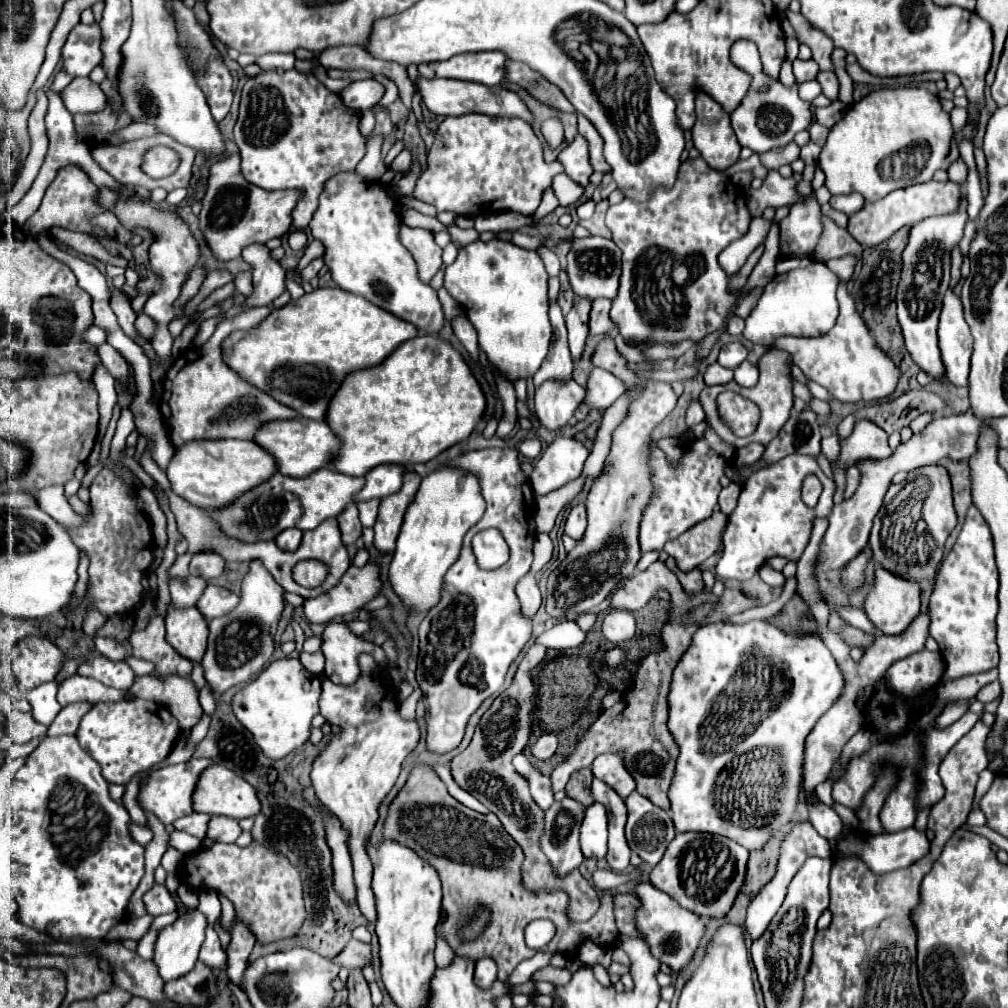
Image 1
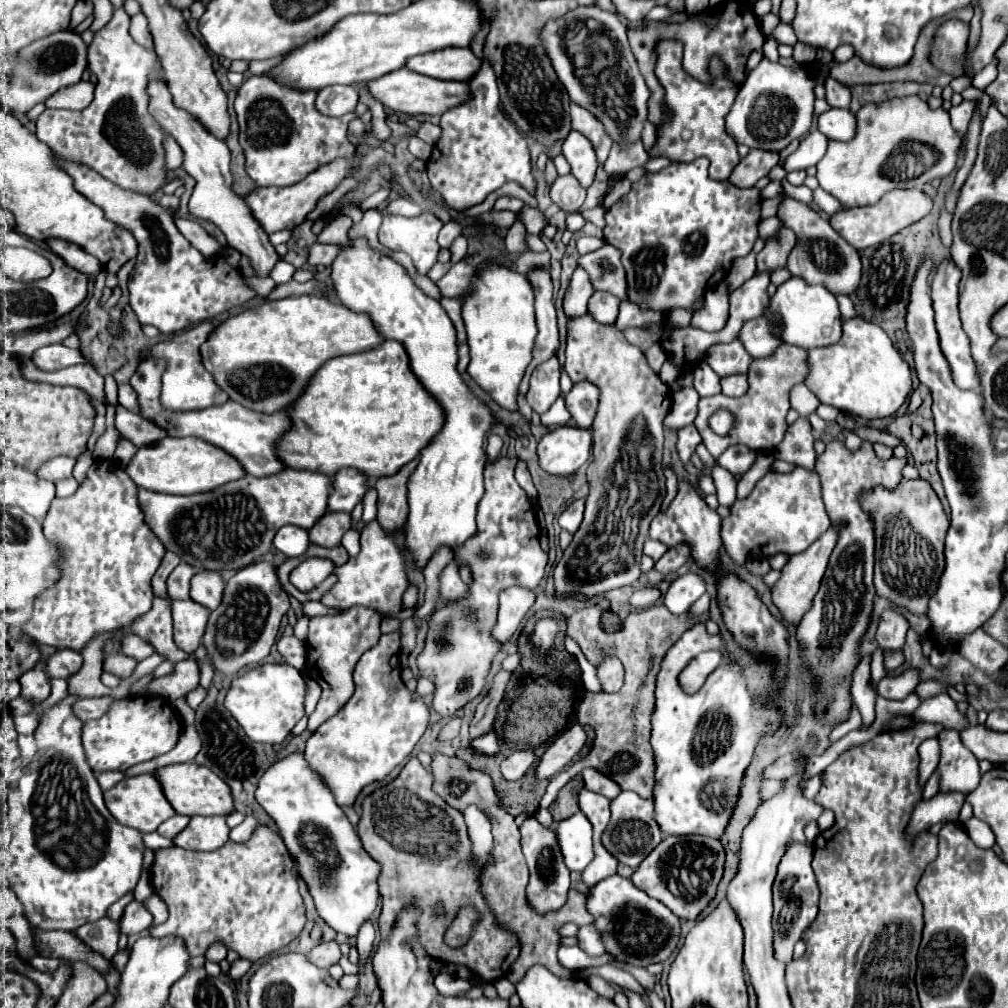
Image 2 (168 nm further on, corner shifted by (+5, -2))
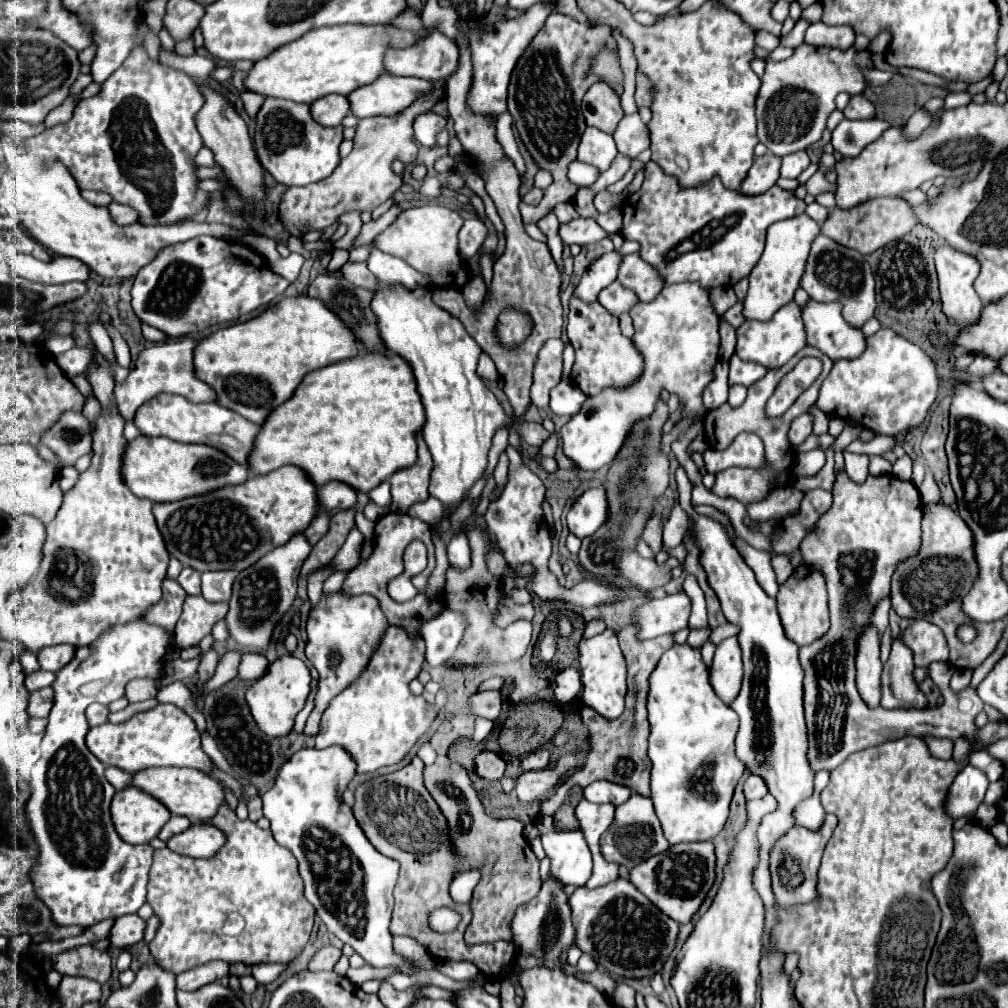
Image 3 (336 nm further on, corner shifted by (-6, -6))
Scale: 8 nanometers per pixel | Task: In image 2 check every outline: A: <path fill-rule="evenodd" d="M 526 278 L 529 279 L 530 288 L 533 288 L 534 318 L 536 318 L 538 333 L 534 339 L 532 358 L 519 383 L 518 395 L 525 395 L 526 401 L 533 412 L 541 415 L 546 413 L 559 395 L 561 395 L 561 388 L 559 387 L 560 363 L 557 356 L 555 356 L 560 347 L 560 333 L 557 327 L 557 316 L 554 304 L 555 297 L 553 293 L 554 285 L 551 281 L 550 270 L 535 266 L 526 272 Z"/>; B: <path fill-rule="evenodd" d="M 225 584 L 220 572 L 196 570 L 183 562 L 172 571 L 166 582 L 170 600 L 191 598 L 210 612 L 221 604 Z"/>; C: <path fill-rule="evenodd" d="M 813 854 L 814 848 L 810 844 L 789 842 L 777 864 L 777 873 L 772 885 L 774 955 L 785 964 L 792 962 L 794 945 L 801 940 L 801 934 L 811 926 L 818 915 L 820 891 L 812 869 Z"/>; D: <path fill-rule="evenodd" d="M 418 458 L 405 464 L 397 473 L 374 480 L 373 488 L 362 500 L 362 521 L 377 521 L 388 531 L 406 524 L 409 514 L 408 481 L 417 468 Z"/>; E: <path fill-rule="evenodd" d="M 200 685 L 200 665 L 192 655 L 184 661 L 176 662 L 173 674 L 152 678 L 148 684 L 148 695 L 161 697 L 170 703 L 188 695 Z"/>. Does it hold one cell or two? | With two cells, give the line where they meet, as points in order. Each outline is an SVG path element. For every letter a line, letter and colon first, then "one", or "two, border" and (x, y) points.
A: two, border (554, 356), (551, 355), (531, 373), (525, 394)
B: two, border (196, 570), (189, 582), (190, 597)
C: one
D: two, border (373, 487), (377, 494), (376, 517)
E: one

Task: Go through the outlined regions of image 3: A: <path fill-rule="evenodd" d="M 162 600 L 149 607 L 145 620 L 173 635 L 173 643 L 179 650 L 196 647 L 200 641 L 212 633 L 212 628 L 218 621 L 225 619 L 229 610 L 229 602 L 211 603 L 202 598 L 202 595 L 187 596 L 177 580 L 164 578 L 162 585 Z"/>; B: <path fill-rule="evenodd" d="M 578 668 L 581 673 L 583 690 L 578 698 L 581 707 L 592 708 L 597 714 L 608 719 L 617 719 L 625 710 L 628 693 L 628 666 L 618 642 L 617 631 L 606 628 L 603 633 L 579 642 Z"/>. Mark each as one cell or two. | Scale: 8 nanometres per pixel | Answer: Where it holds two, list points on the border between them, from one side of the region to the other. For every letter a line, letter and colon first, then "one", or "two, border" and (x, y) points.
A: two, border (187, 596), (182, 603), (181, 614), (175, 624), (173, 634)
B: one

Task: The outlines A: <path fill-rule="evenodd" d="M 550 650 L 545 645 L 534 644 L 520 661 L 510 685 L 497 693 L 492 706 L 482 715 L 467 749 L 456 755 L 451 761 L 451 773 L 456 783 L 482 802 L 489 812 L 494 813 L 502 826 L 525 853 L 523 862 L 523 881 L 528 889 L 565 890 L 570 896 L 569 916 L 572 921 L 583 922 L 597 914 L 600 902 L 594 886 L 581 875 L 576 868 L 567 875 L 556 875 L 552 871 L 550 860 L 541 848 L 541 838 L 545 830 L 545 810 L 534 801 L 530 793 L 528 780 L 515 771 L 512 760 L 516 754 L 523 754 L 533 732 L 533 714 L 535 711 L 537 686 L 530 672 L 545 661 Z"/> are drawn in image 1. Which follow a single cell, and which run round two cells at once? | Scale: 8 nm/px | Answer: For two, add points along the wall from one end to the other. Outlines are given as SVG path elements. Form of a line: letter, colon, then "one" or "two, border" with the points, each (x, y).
A: one

